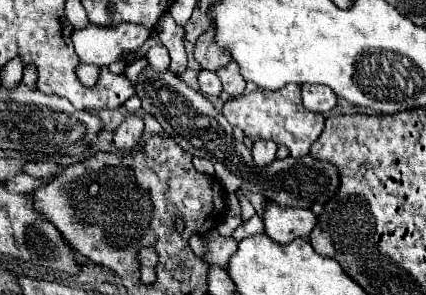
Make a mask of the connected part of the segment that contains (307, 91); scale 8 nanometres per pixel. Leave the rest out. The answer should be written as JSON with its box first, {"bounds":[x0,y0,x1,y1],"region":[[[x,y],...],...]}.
{"bounds":[302,85,338,115],"region":[[[302,85],[302,99],[304,99],[304,107],[308,111],[316,111],[326,115],[330,109],[334,109],[338,97],[332,89],[328,89],[326,85]]]}

